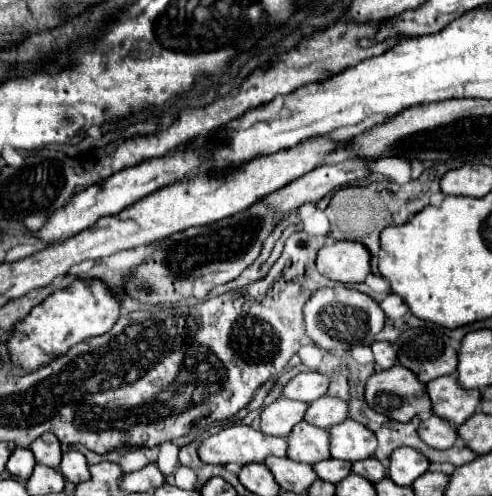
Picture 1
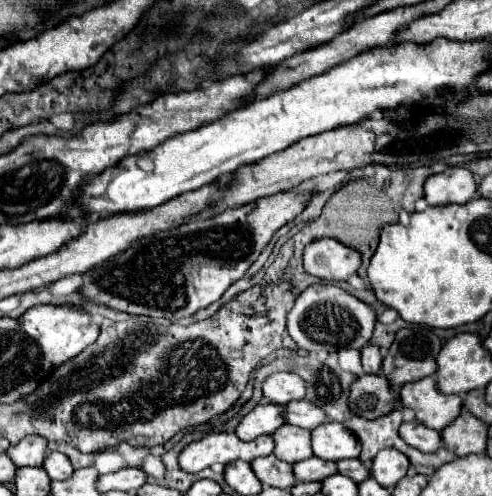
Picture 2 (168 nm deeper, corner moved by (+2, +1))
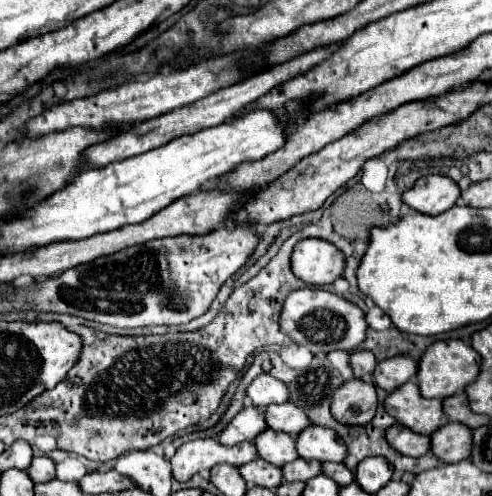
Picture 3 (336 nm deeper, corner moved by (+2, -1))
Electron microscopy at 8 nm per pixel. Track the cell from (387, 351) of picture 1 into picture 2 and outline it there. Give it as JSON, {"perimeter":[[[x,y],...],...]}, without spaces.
{"perimeter":[[[372,344],[362,348],[362,366],[364,366],[366,374],[378,374],[380,368],[382,368],[380,348],[374,348]]]}

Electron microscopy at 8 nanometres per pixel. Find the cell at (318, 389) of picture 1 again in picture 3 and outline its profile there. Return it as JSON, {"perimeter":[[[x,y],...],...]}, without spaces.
{"perimeter":[[[260,374],[246,388],[246,396],[256,408],[266,408],[270,404],[286,402],[288,400],[288,388],[280,380],[272,378],[270,374]]]}

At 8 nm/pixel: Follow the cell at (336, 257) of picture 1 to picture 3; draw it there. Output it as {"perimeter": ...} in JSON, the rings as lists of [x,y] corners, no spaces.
{"perimeter":[[[320,238],[300,240],[292,252],[290,268],[310,286],[324,286],[342,276],[346,266],[344,254],[330,242]]]}

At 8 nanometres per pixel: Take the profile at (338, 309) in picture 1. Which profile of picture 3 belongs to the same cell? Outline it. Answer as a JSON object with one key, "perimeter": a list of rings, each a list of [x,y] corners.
{"perimeter":[[[320,288],[294,290],[284,302],[280,326],[284,334],[288,334],[296,344],[306,346],[312,354],[328,354],[332,350],[356,350],[364,342],[368,330],[364,312],[356,304]]]}

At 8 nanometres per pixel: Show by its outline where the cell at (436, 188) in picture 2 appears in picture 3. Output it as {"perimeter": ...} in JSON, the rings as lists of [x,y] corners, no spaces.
{"perimeter":[[[422,176],[416,180],[414,188],[406,190],[402,194],[402,202],[410,208],[414,208],[416,212],[422,212],[422,214],[428,214],[428,216],[436,216],[436,214],[442,214],[446,210],[450,210],[456,200],[460,198],[460,188],[454,180],[450,180],[448,176]]]}

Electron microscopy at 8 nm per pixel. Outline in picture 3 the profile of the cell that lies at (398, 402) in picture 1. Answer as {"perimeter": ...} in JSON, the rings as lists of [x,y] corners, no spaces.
{"perimeter":[[[348,380],[332,394],[330,410],[334,420],[346,426],[366,424],[376,414],[376,388],[364,380]]]}

